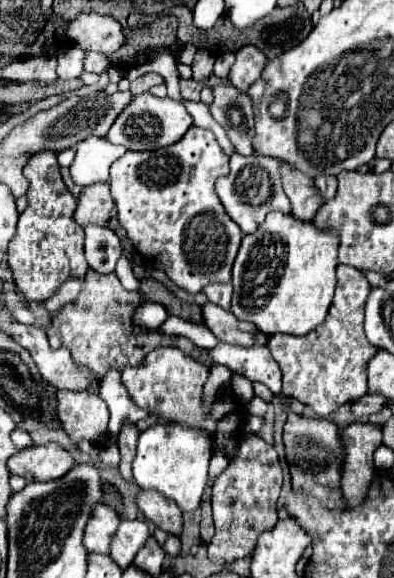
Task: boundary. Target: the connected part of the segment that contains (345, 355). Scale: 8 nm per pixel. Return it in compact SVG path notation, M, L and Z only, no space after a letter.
M340 264L336 274L338 286L334 302L318 330L304 336L272 334L268 340L268 348L284 376L282 394L310 406L316 416L328 416L342 404L356 402L368 392L366 366L378 352L378 348L366 340L362 326L364 302L368 298L370 284L362 278L360 270L352 266Z

